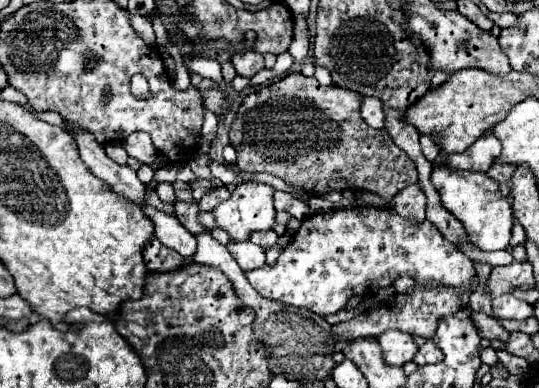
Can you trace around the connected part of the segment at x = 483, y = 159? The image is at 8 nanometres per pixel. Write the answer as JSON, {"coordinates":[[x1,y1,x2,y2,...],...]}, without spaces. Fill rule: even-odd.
{"coordinates":[[481,136,461,154,445,154,445,166,453,170,473,170,485,172,493,164,495,156,499,156,501,144,495,136]]}

